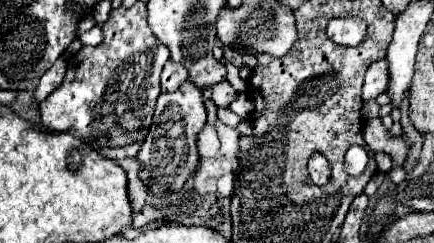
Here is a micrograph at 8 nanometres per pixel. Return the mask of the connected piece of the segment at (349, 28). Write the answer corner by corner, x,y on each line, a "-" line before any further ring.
341,18
331,20
327,26
327,36
341,46
357,46
365,36
365,22
361,18

